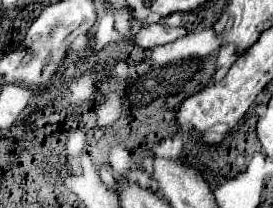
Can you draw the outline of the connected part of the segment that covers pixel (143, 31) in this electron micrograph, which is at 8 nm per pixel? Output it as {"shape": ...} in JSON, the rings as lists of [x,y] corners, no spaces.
{"shape":[[[151,21],[143,27],[139,27],[135,33],[133,33],[133,41],[137,45],[141,45],[143,49],[155,49],[159,45],[167,45],[167,43],[173,43],[181,37],[185,37],[189,31],[185,27],[177,27],[177,29],[171,29],[171,27],[165,27],[161,21]]]}

